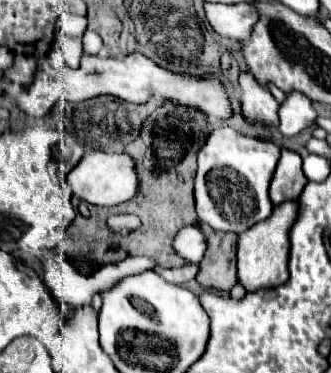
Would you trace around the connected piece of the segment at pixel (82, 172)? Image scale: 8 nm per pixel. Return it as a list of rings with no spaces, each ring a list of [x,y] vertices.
[[[89,152],[81,158],[81,162],[69,172],[67,176],[67,184],[71,188],[71,192],[81,198],[87,200],[89,204],[95,206],[115,206],[121,202],[131,200],[137,194],[139,188],[139,178],[137,178],[137,170],[135,170],[135,160],[121,152]]]

